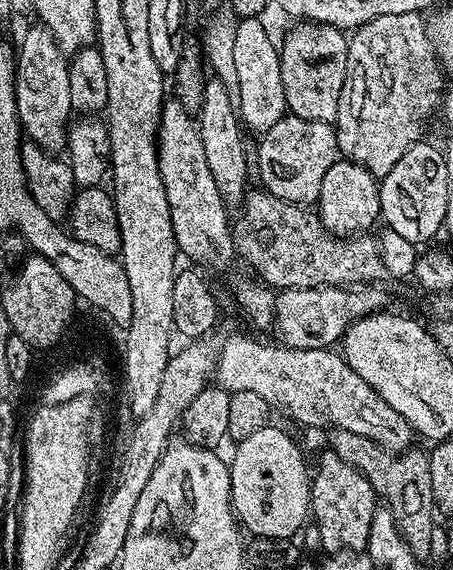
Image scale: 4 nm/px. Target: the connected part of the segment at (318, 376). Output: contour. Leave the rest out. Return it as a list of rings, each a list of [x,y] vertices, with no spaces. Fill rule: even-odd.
[[[236,335],[224,348],[219,348],[214,379],[225,391],[245,391],[246,393],[258,393],[262,401],[266,401],[269,408],[281,407],[288,415],[293,415],[300,423],[308,427],[320,427],[328,423],[329,428],[349,430],[354,434],[368,437],[376,442],[378,447],[393,453],[407,451],[413,446],[414,432],[412,426],[402,417],[402,413],[396,413],[390,409],[386,401],[382,401],[380,394],[374,390],[350,365],[344,360],[343,354],[335,350],[323,347],[322,349],[292,349],[283,345],[272,343],[259,343],[248,335]]]

